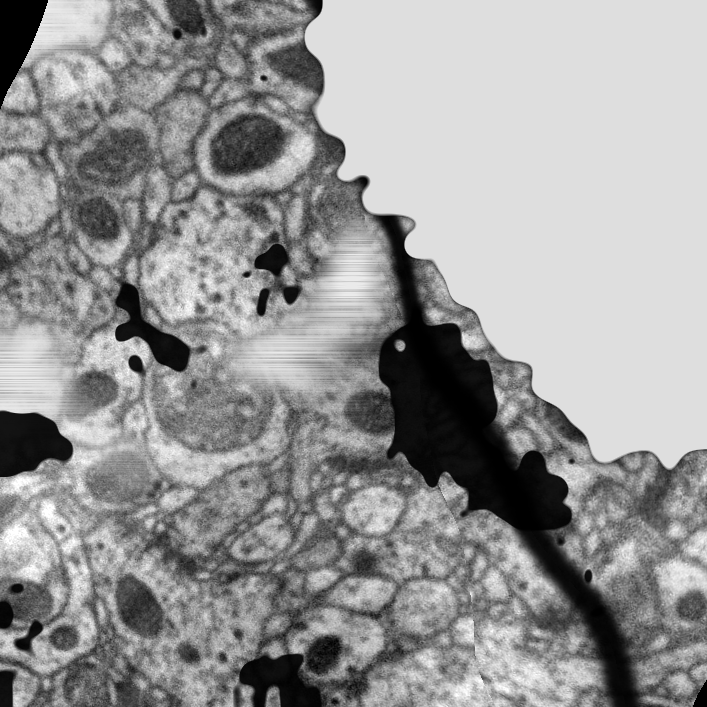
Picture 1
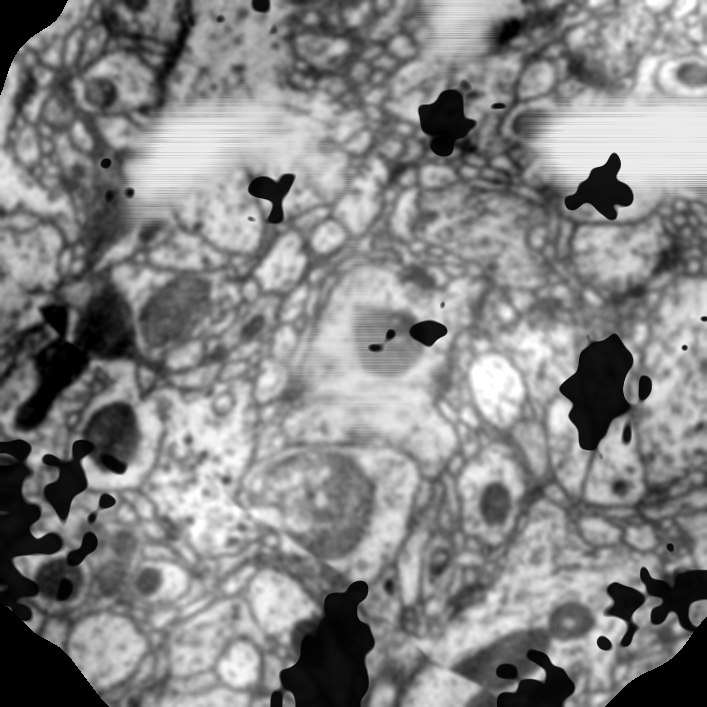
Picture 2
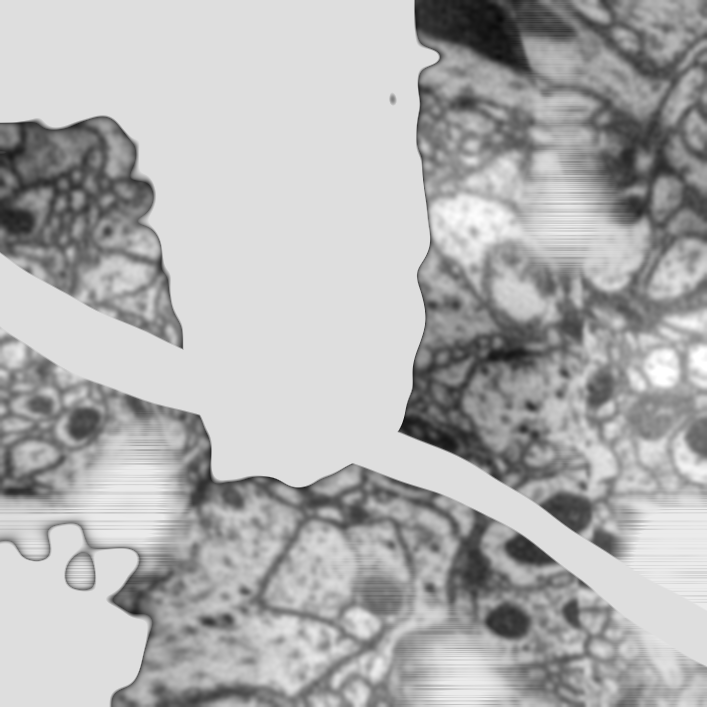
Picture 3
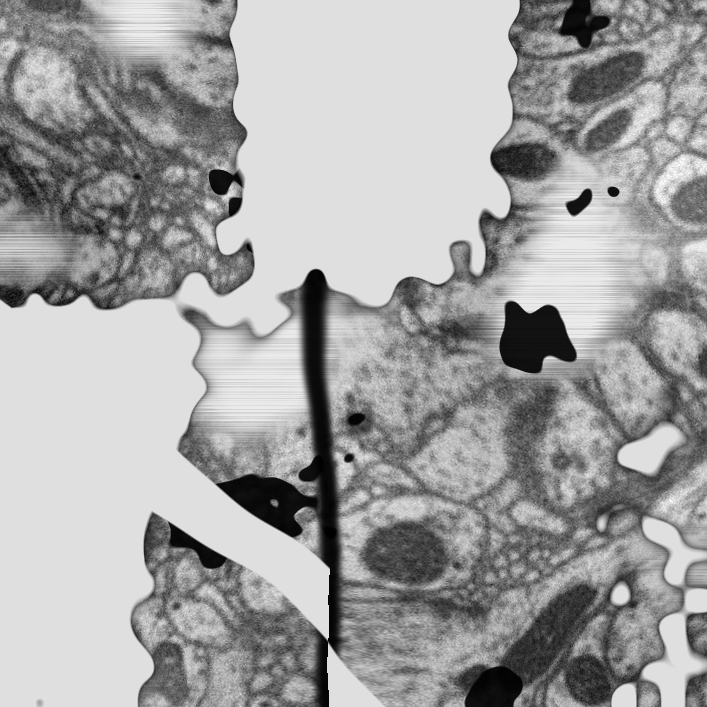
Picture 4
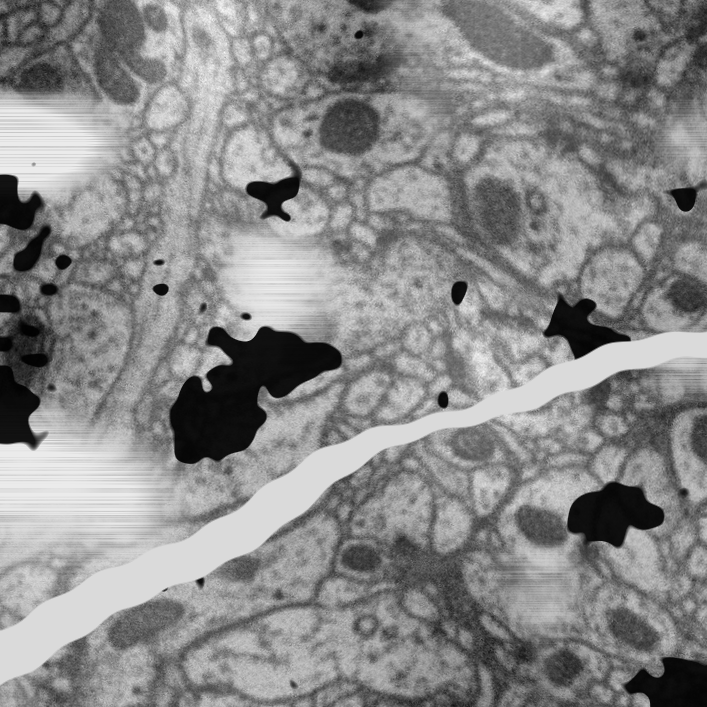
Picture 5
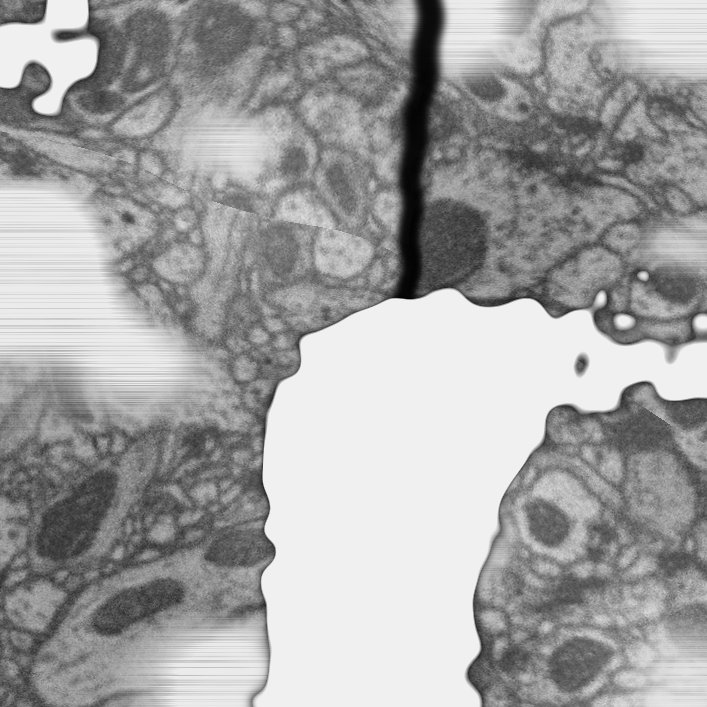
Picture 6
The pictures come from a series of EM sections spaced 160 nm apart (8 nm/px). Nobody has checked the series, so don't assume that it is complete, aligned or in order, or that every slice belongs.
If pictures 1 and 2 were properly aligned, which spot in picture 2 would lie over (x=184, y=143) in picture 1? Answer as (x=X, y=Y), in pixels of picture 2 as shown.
(x=96, y=491)

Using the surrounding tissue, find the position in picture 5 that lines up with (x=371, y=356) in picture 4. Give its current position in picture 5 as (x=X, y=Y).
(x=392, y=297)

